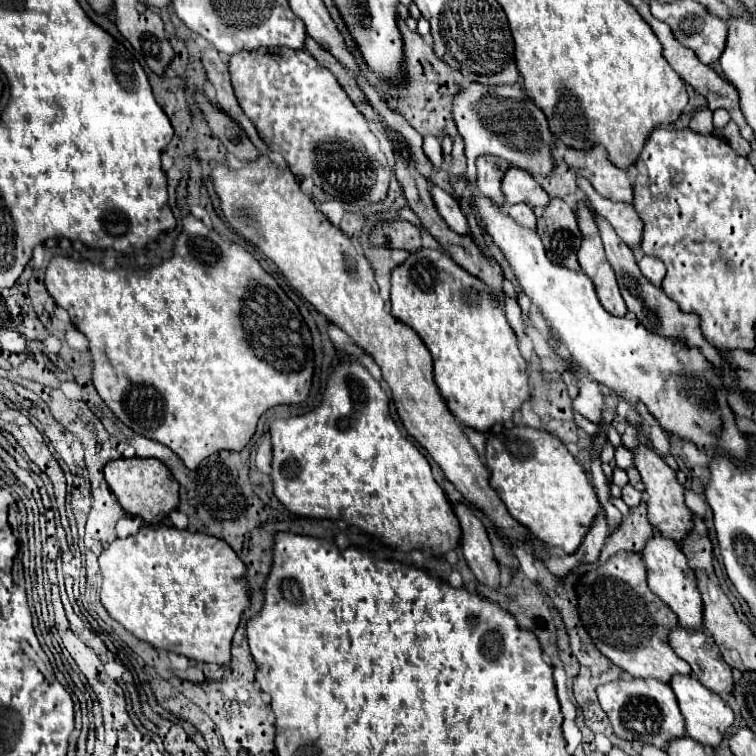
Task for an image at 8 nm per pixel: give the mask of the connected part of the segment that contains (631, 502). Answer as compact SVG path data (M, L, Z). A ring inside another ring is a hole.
M624 485L622 487L622 499L628 507L636 507L640 501L642 501L642 493L630 485Z

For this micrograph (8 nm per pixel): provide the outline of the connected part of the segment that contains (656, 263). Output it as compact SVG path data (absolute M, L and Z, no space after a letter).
M644 255L638 265L640 265L640 271L644 273L644 277L646 277L648 281L652 281L656 287L660 287L662 279L664 279L664 275L666 275L666 267L662 265L662 261L656 259L656 257Z

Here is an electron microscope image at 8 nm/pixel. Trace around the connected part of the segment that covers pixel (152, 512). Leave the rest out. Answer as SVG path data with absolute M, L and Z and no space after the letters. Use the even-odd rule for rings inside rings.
M114 459L104 467L104 475L124 511L144 519L148 525L162 523L178 507L178 481L158 459Z

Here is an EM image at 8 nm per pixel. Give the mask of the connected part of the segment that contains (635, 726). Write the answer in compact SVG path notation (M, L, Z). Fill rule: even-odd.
M620 677L618 681L600 685L596 691L598 691L598 701L606 711L618 737L628 741L634 739L640 743L652 743L664 749L670 739L684 735L684 717L678 709L674 691L670 689L668 683L662 683L658 679Z

